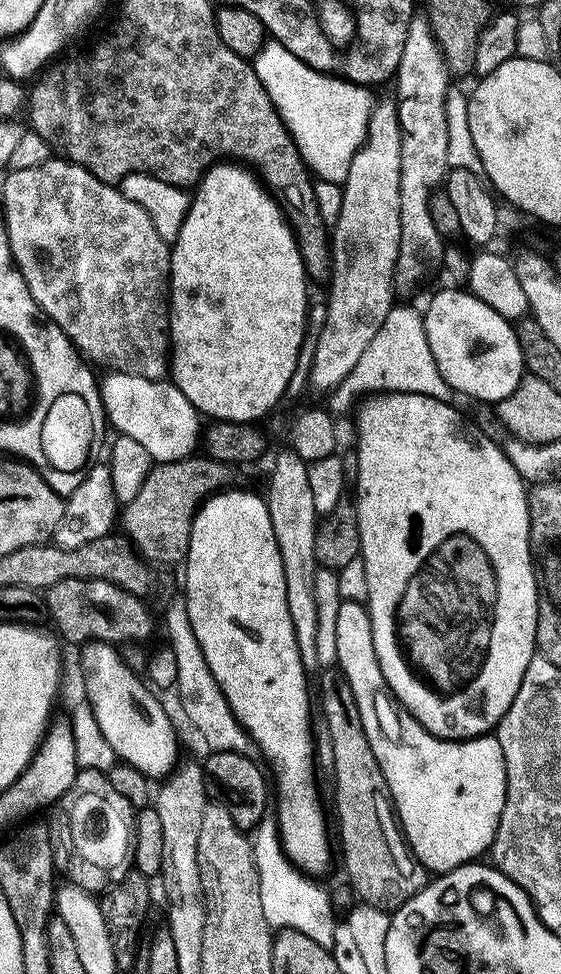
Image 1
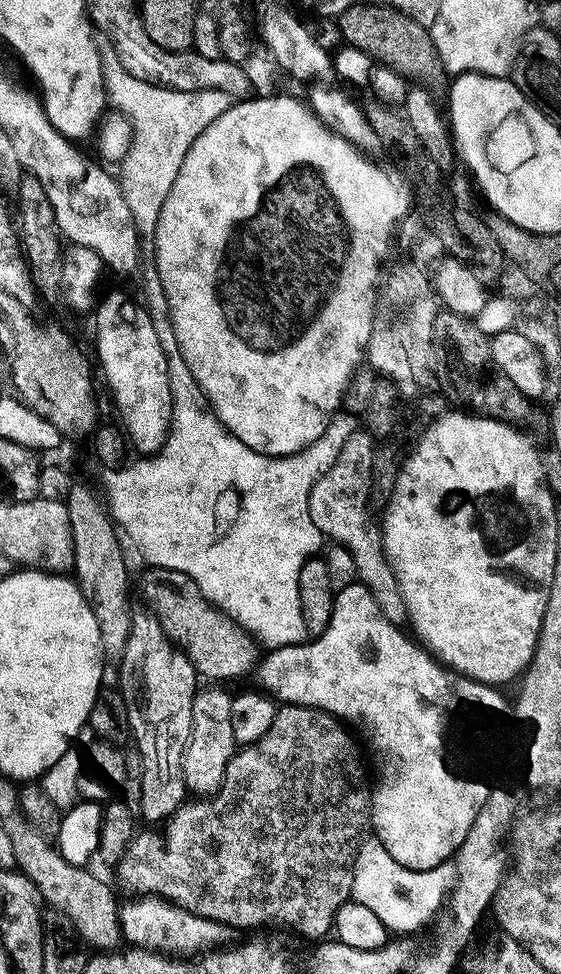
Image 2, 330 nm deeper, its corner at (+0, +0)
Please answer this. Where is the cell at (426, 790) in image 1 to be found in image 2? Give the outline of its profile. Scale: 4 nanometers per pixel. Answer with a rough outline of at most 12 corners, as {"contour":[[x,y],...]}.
{"contour":[[359,582],[269,651],[281,705],[364,731],[374,836],[429,872],[493,790],[503,691],[445,668]]}

